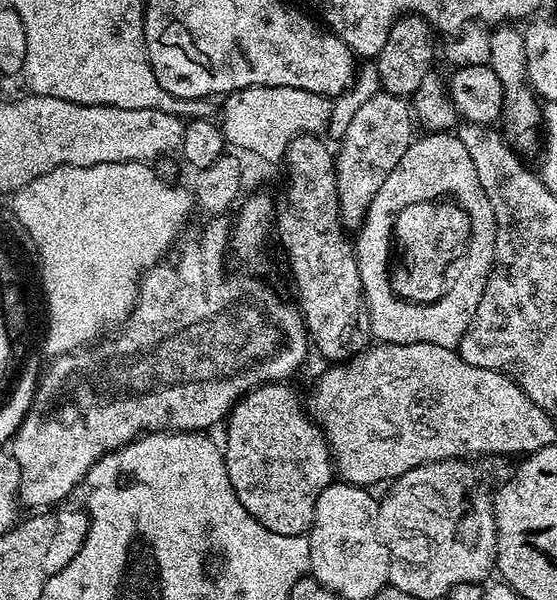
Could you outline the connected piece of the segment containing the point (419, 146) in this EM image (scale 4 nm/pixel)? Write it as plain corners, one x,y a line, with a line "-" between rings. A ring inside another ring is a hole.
429,133
424,137
418,138
407,149
407,153
403,153
403,157
399,161
399,165
395,165
395,169
391,169
391,177
387,177
387,181
383,181
383,189
379,189
377,199
371,201
369,211
373,215
373,219
365,219
365,224
361,231
365,234
359,244
363,247
372,247
377,243
381,243
381,256
391,253
391,241
395,238
395,232
389,227
373,227
373,223
396,223
395,217
403,217
407,211
413,211
420,203
429,203
432,199
454,199
456,209
463,209
463,215
473,221
475,227
475,237
473,237
473,251
469,257
469,273
465,273
465,283
459,283
455,289
443,289
437,297
437,307
439,317
443,317
445,321
441,321
441,325
445,325
445,341
444,347
456,348
460,344
461,339
465,335
469,323
475,318
475,309
479,305
479,297
483,297
483,289
489,280
489,274
493,268
493,254
495,253
495,229
497,222
495,221
495,213
491,213
491,205
487,201
487,193
483,189
483,185
479,185
479,173
475,173
475,165
468,155
467,149
463,149
463,141
459,141
456,134
453,133

